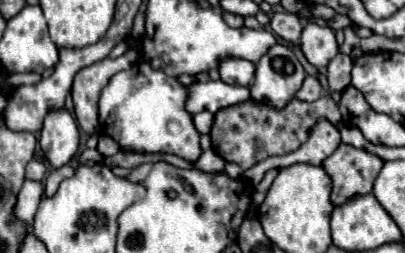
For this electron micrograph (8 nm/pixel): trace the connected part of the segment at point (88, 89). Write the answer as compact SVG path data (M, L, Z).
M130 49L126 55L118 59L102 59L84 69L80 69L74 77L72 85L72 99L74 99L74 113L78 125L88 133L98 133L98 97L102 87L110 81L110 77L118 71L130 69L136 61L136 53Z

